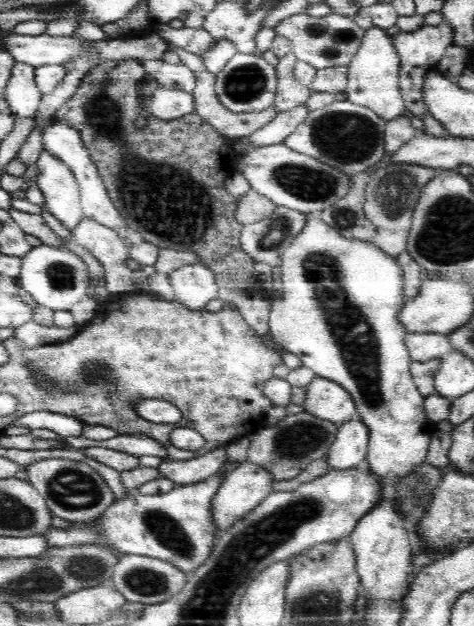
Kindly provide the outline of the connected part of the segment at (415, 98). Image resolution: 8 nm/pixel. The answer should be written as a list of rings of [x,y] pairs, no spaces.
[[[443,20],[437,26],[424,25],[420,29],[401,32],[391,37],[394,49],[400,56],[400,73],[398,83],[403,97],[403,102],[408,113],[415,115],[421,119],[426,130],[426,134],[433,135],[439,138],[447,138],[450,134],[443,126],[441,121],[437,120],[425,104],[423,100],[423,88],[425,75],[428,72],[435,70],[437,60],[441,60],[441,56],[445,54],[445,50],[452,45],[453,33],[451,25]]]

